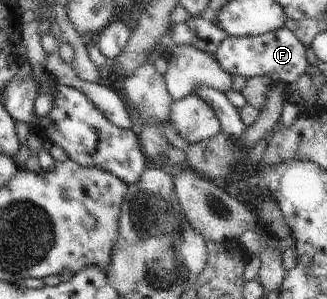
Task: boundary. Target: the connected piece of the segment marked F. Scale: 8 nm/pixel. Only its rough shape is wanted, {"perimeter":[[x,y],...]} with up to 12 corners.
{"perimeter":[[285,26],[227,36],[214,56],[233,75],[270,75],[288,88],[309,64]]}

